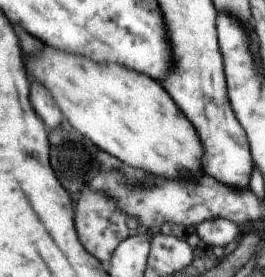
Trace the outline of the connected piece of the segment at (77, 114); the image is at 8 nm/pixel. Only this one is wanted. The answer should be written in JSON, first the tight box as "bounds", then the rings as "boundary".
{"bounds":[32,47,204,181],"boundary":[[[50,47],[32,57],[32,63],[32,75],[54,93],[54,101],[66,113],[68,125],[92,145],[124,165],[170,181],[200,177],[200,157],[204,153],[200,139],[156,81],[120,65],[92,63],[86,57],[58,53]]]}

